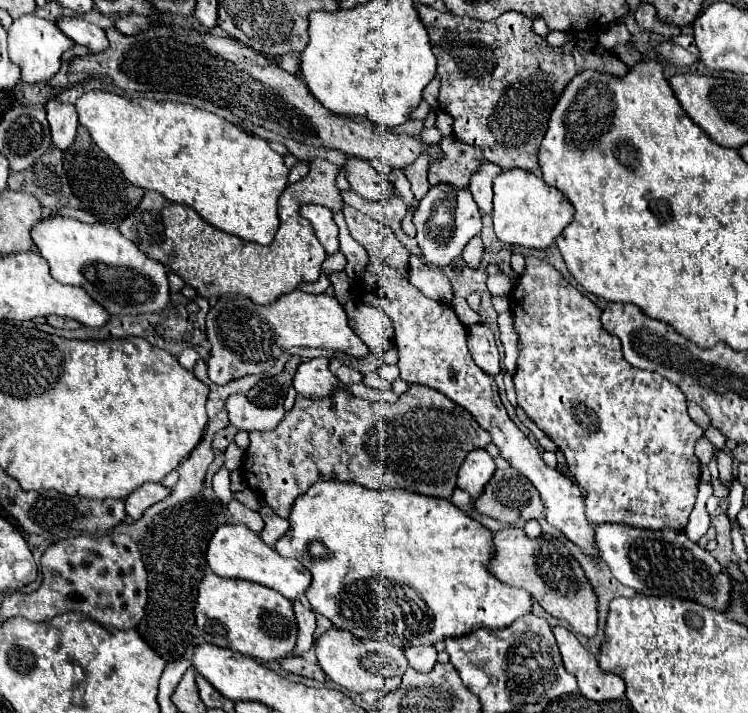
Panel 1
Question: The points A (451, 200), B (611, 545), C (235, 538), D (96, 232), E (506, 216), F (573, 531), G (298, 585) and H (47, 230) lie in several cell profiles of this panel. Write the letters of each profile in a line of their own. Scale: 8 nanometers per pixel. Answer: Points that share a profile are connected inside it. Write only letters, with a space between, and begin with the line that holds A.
A
B
C G
D H
E
F

